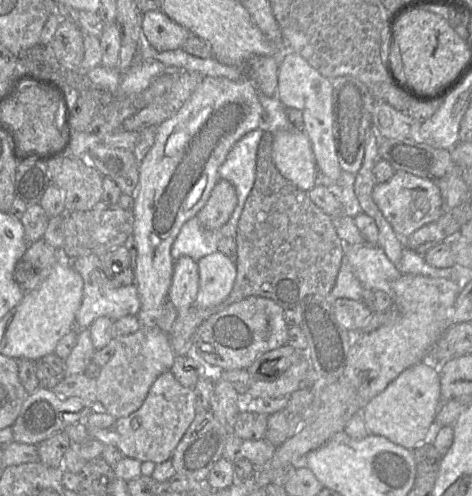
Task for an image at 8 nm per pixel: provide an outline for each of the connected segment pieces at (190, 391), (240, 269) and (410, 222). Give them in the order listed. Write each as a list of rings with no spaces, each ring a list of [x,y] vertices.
[[[169,370],[152,384],[142,406],[127,417],[117,419],[108,428],[89,428],[90,438],[114,445],[127,457],[156,464],[171,459],[172,454],[196,416],[194,388],[183,386]]]
[[[263,132],[258,146],[256,178],[239,218],[235,241],[237,244],[237,275],[229,296],[218,306],[200,308],[195,304],[178,311],[172,326],[170,342],[176,355],[188,355],[193,337],[199,326],[212,315],[234,302],[249,296],[263,296],[274,300],[284,309],[296,307],[308,295],[329,296],[334,287],[345,252],[345,244],[337,236],[332,217],[315,205],[306,191],[284,178],[272,158],[273,134]]]
[[[395,171],[387,182],[376,183],[372,190],[372,199],[403,240],[422,226],[436,221],[443,213],[442,195],[436,183],[405,171]]]

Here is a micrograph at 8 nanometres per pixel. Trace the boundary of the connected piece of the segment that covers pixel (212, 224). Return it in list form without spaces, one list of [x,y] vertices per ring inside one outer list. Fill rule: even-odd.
[[[219,179],[208,201],[197,213],[202,227],[206,230],[218,230],[227,223],[237,205],[237,193],[228,180]]]

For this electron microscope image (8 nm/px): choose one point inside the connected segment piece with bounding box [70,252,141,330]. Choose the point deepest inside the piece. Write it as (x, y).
(100, 298)

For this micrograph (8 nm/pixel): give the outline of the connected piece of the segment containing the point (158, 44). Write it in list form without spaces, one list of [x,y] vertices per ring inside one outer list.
[[[147,11],[143,14],[142,31],[145,41],[156,51],[181,49],[191,33],[172,21],[163,11]]]

